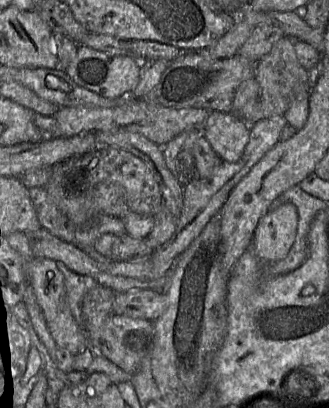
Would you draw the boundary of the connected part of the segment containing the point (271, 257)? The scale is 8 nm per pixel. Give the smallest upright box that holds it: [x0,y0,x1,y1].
[252,203,298,263]

